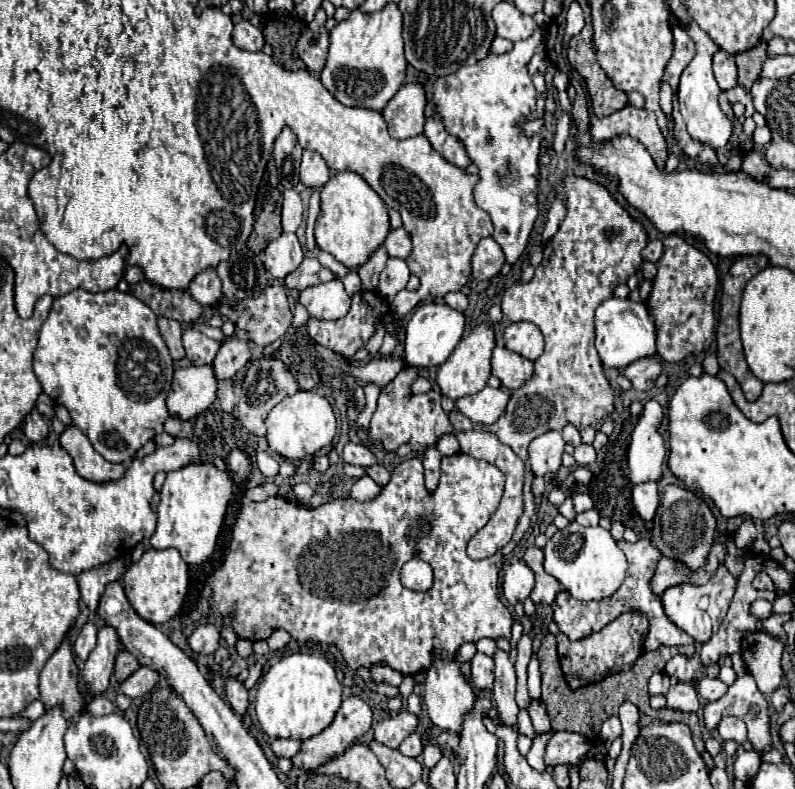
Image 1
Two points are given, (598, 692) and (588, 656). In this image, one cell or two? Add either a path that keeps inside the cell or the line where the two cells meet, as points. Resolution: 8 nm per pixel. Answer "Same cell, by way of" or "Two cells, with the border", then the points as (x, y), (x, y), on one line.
Two cells, with the border (556, 636), (559, 663), (566, 686), (569, 686), (571, 691), (581, 690), (581, 687), (598, 683), (609, 675), (633, 668)

